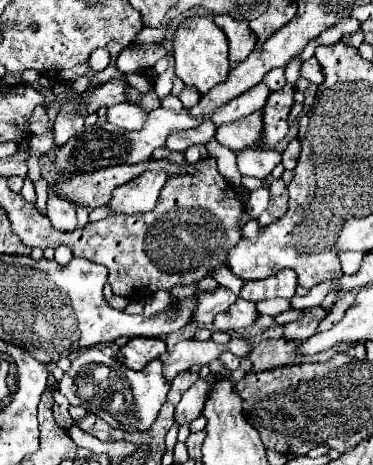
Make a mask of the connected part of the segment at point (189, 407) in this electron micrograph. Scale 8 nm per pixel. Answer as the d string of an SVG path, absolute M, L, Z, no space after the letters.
M209 374L207 378L199 378L197 384L193 384L181 398L177 410L175 410L175 420L177 424L185 424L191 422L193 418L199 418L203 408L205 408L205 398L209 398L209 390L215 386L217 380L227 378L231 382L231 386L235 386L237 382L233 380L231 374Z

